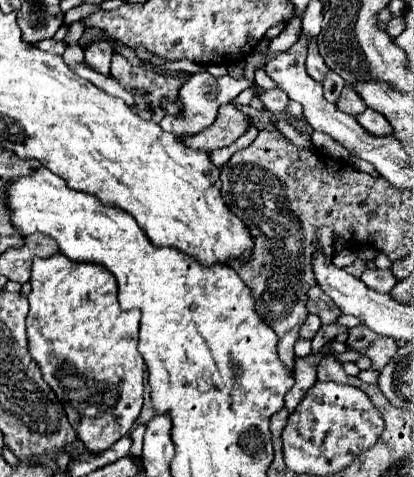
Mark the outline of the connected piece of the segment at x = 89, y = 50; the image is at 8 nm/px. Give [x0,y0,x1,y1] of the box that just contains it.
[85,42,113,74]

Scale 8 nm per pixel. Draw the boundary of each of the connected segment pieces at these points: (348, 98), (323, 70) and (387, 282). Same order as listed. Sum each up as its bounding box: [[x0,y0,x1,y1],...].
[[337,84,367,116],[307,40,329,82],[361,270,397,292]]

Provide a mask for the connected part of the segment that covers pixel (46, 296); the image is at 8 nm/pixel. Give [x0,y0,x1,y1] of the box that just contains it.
[27,254,145,454]

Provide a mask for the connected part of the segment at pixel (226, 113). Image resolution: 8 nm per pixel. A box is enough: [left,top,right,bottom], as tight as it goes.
[177,104,249,150]

